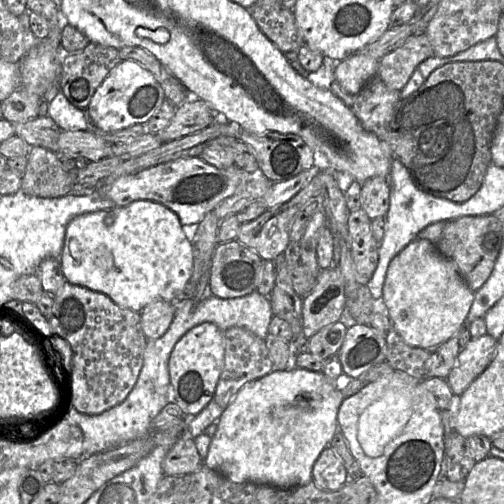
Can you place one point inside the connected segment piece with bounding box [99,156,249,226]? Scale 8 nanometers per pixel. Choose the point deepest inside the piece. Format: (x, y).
(190, 187)

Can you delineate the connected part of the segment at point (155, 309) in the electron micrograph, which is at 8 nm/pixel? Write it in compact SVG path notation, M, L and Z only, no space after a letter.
M156 301L140 312L141 328L147 340L162 337L169 329L175 314L175 302Z

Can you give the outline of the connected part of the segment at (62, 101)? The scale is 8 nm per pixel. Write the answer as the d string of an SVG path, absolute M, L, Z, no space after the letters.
M60 90L47 104L47 115L64 131L90 130L86 111L75 107Z

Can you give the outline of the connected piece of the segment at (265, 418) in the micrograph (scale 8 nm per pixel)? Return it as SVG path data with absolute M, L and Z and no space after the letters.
M303 368L272 370L259 379L247 382L223 411L217 421L204 465L234 483L254 482L279 489L306 485L312 481L315 461L336 434L338 410L344 399L336 383L322 371Z

